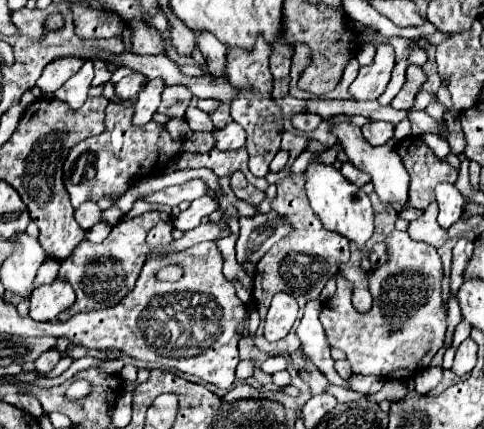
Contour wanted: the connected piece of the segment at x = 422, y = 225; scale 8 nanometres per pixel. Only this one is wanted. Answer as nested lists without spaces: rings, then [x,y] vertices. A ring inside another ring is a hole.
[[[435,201],[425,209],[425,215],[421,219],[409,223],[407,231],[409,231],[409,235],[413,235],[413,239],[425,241],[433,247],[441,247],[445,241],[449,241],[447,229],[443,229],[437,223],[437,203]]]

